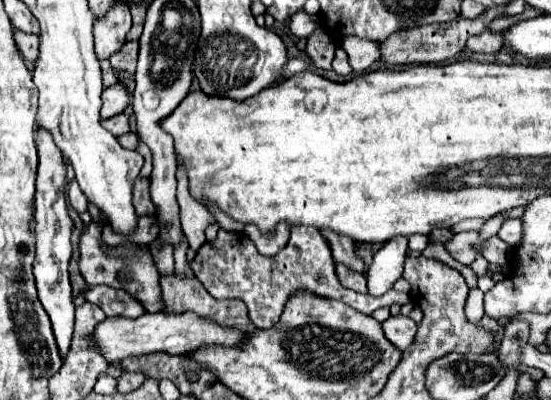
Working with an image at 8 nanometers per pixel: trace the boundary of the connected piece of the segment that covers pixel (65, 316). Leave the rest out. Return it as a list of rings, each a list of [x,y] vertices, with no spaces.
[[[38,132],[38,178],[36,178],[36,260],[34,260],[34,276],[38,286],[38,298],[52,320],[54,338],[60,350],[62,360],[66,360],[72,332],[74,332],[74,302],[72,302],[72,286],[68,280],[68,262],[72,256],[70,234],[72,234],[72,220],[68,216],[66,200],[64,200],[64,184],[66,184],[66,160],[62,152],[58,152],[52,136],[48,132]]]

